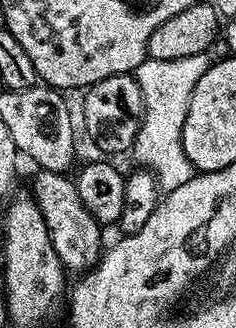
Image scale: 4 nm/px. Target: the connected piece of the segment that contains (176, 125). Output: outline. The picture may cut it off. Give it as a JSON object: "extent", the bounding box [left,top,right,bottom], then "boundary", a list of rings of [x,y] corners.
{"extent":[131,52,210,193],"boundary":[[[200,52],[187,58],[167,58],[166,60],[146,58],[137,67],[135,75],[141,91],[141,125],[131,149],[131,156],[134,156],[141,163],[138,165],[142,169],[153,173],[162,193],[179,190],[179,186],[183,186],[183,182],[187,182],[195,174],[193,164],[183,150],[183,122],[187,122],[187,106],[191,106],[191,90],[195,90],[195,82],[199,82],[199,78],[203,78],[210,63],[210,57],[206,53]]]}

